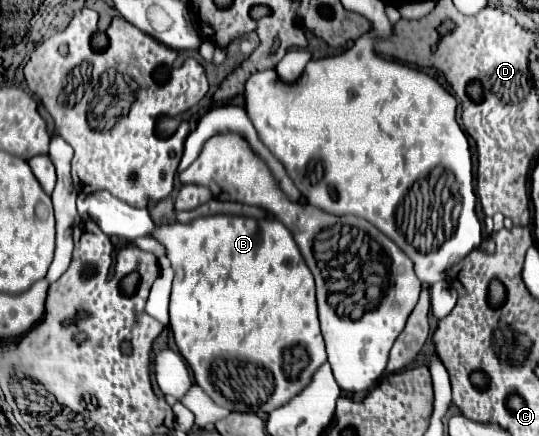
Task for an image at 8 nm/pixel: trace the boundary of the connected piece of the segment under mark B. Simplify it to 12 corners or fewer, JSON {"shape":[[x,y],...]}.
{"shape":[[277,218],[157,224],[169,326],[217,406],[269,414],[327,360],[315,282]]}

